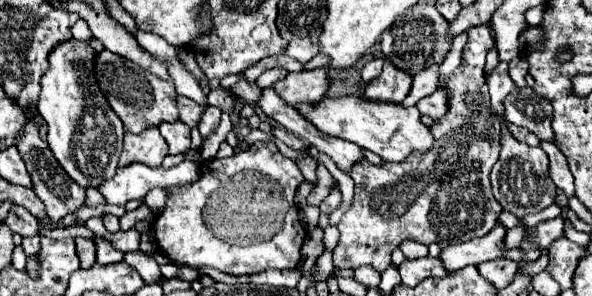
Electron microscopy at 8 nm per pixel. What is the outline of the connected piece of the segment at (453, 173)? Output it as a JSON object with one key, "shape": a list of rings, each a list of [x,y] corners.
{"shape":[[[489,23],[477,25],[467,31],[469,39],[463,47],[463,57],[467,61],[465,67],[457,67],[453,75],[447,79],[447,87],[451,91],[449,111],[445,117],[435,121],[431,127],[435,143],[433,149],[425,155],[415,153],[403,163],[385,163],[383,167],[375,167],[369,161],[359,161],[351,169],[351,179],[355,181],[355,197],[349,211],[339,221],[339,243],[333,251],[333,263],[339,269],[357,269],[361,265],[371,265],[377,271],[385,271],[391,263],[393,249],[405,241],[413,239],[423,245],[437,243],[441,249],[465,243],[475,237],[487,235],[497,217],[501,213],[501,205],[495,201],[489,185],[489,173],[499,157],[499,119],[491,109],[489,91],[485,87],[483,67],[485,55],[493,49],[493,35]]]}

